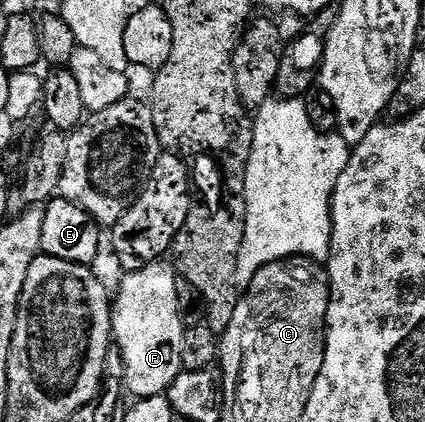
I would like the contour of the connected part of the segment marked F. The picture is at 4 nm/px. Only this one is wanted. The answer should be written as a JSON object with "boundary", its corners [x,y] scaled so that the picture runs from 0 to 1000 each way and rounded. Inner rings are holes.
{"boundary":[[[381,618],[358,621],[351,630],[334,630],[329,640],[311,640],[296,652],[299,661],[280,678],[280,699],[266,706],[261,739],[261,787],[275,827],[289,844],[289,860],[299,874],[294,915],[301,927],[318,931],[320,945],[358,943],[372,934],[391,936],[407,900],[433,879],[426,815],[435,770],[431,749],[419,730],[414,642],[400,628],[384,630]]]}

